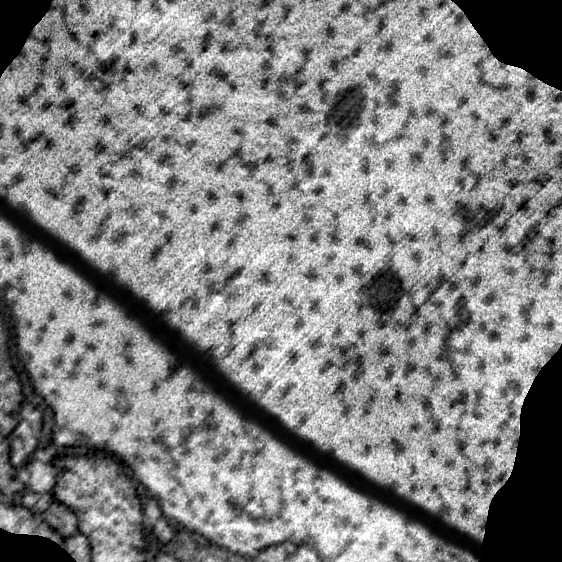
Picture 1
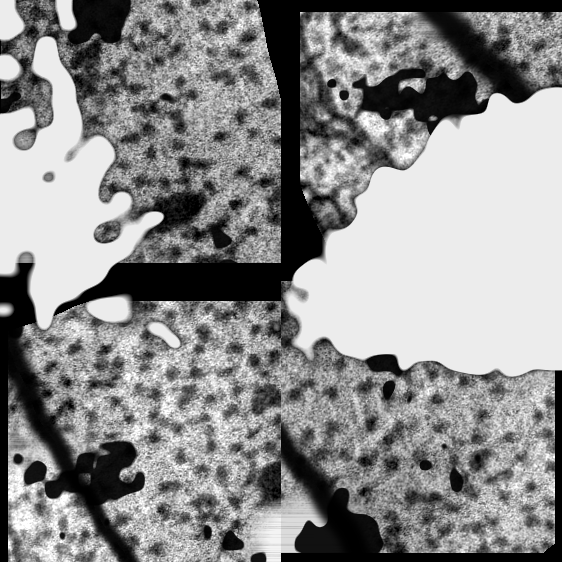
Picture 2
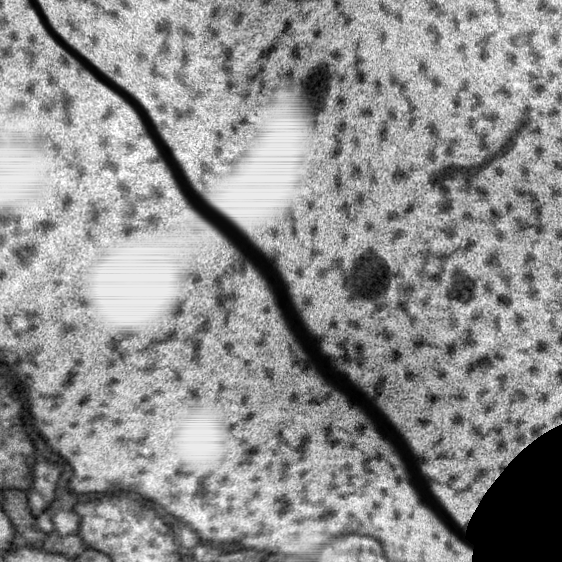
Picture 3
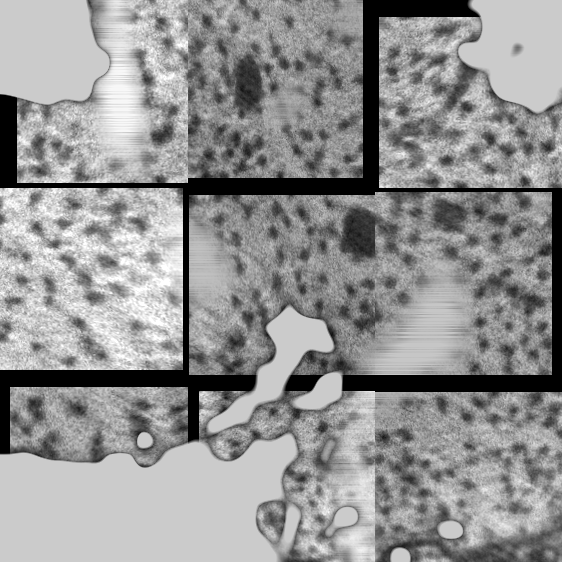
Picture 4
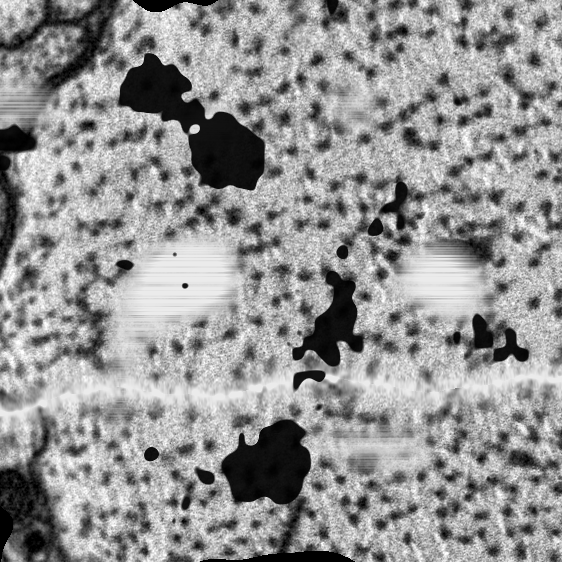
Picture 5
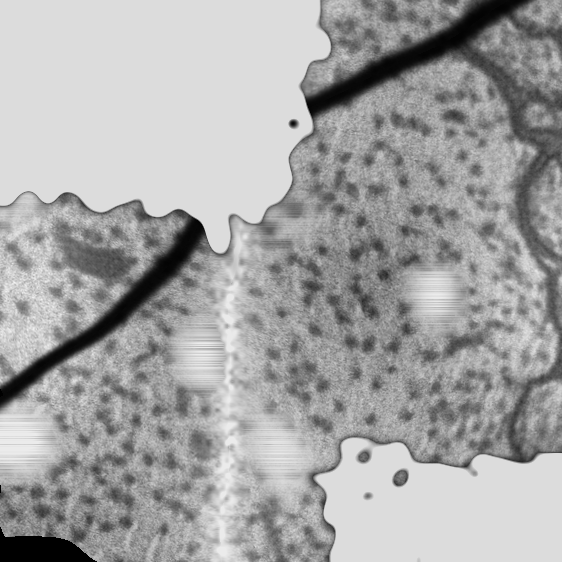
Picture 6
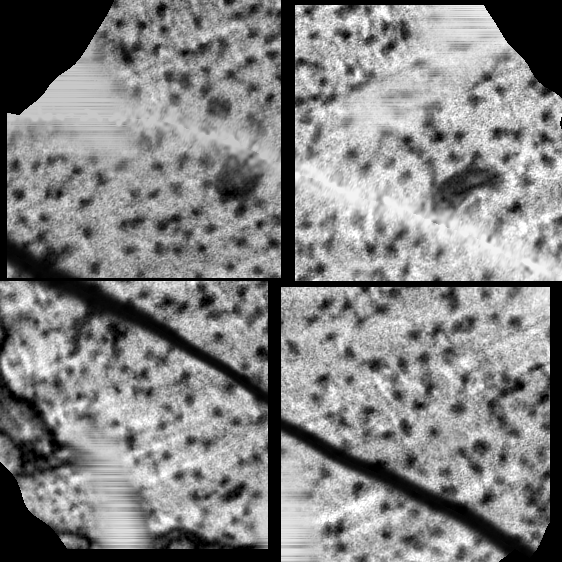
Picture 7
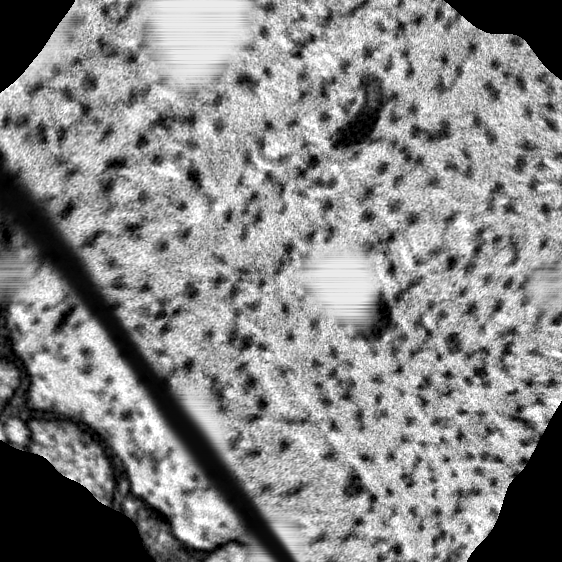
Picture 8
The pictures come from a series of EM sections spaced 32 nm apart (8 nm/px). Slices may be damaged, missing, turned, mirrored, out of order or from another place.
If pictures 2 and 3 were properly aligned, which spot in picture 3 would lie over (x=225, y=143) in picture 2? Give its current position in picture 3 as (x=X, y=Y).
(x=375, y=32)

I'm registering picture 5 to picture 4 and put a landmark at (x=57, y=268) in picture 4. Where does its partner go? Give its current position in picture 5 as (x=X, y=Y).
(x=273, y=79)

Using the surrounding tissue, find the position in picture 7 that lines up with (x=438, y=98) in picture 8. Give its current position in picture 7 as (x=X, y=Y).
(x=464, y=106)

